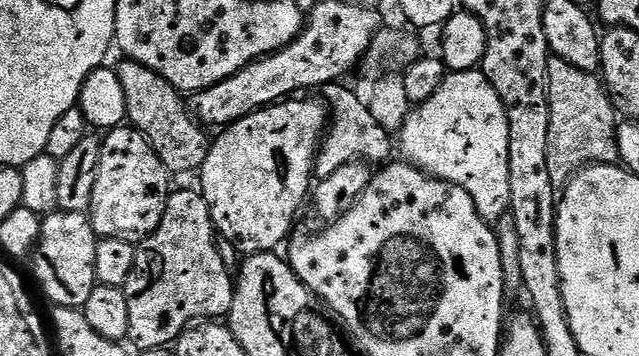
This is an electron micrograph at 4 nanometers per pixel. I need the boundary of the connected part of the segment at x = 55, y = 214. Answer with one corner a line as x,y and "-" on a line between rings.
52,211
41,220
41,242
39,255
49,262
53,275
57,279
45,279
41,287
50,299
50,304
58,307
84,308
87,297
97,286
95,273
95,249
98,241
97,230
93,227
88,214
83,211

